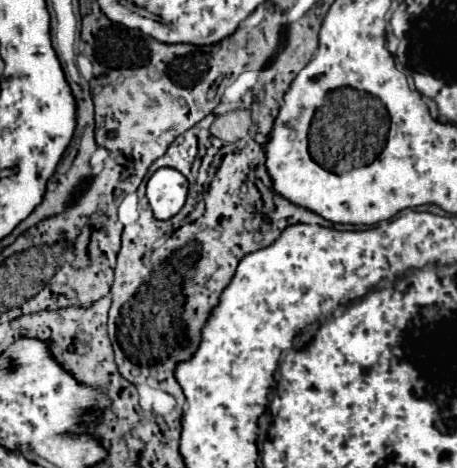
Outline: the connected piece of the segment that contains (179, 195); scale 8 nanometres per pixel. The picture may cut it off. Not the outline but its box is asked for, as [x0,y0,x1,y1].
[147,168,187,220]

